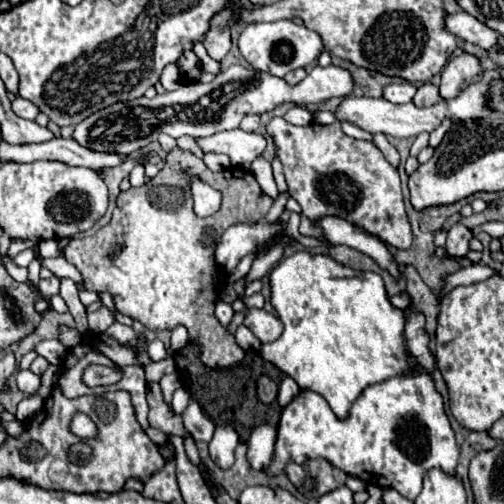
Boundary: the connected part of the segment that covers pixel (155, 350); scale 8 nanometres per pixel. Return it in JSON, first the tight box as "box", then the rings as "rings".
{"box":[147,340,165,360],"rings":[[[153,340],[149,346],[147,346],[147,352],[149,352],[149,358],[151,360],[163,360],[165,358],[165,346],[161,340]]]}

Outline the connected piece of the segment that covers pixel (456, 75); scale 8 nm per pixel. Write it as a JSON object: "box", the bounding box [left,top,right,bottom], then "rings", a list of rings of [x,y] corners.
{"box":[439,52,483,100],"rings":[[[463,52],[463,54],[455,56],[441,72],[441,86],[439,86],[441,98],[449,100],[449,98],[459,96],[461,90],[467,88],[469,80],[481,72],[483,72],[483,66],[481,66],[481,58],[477,54]]]}

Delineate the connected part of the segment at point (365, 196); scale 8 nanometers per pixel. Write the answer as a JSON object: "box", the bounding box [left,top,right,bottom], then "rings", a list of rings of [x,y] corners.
{"box":[267,118,413,250],"rings":[[[273,118],[267,126],[269,136],[273,136],[275,146],[277,146],[277,158],[283,164],[283,174],[287,180],[289,194],[299,202],[303,214],[309,220],[315,220],[319,216],[341,216],[345,220],[351,220],[357,228],[363,228],[375,236],[379,236],[383,242],[407,250],[411,248],[413,234],[411,234],[411,224],[405,214],[403,206],[403,194],[401,194],[401,184],[399,184],[399,174],[397,170],[383,158],[381,150],[373,142],[365,140],[355,140],[349,138],[339,122],[333,122],[331,126],[321,126],[321,124],[309,124],[309,126],[293,126],[285,118]]]}

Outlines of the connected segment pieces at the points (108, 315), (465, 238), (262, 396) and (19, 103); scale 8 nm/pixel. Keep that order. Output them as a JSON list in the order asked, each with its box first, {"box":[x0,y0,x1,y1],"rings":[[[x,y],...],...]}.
[{"box":[87,306,115,334],"rings":[[[101,306],[97,312],[89,312],[87,318],[89,318],[89,326],[95,334],[103,334],[115,322],[115,314],[107,306]]]},{"box":[445,224,471,258],"rings":[[[455,224],[447,236],[447,244],[445,244],[447,256],[461,256],[463,258],[469,252],[469,240],[471,240],[471,230],[461,224]]]},{"box":[257,374,279,404],"rings":[[[265,374],[259,376],[259,380],[257,380],[257,400],[261,404],[275,402],[277,400],[277,390],[279,390],[277,384],[269,376],[265,376]]]},{"box":[13,96,39,120],"rings":[[[17,96],[17,100],[13,100],[13,112],[15,112],[17,116],[21,116],[21,118],[35,120],[35,116],[39,114],[39,108],[37,108],[35,104],[31,104],[29,100]]]}]

